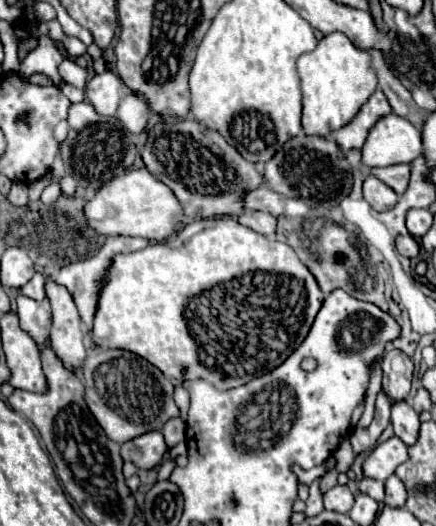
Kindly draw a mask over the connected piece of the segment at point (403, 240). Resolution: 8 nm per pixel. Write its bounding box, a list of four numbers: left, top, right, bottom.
[395,235,419,257]

